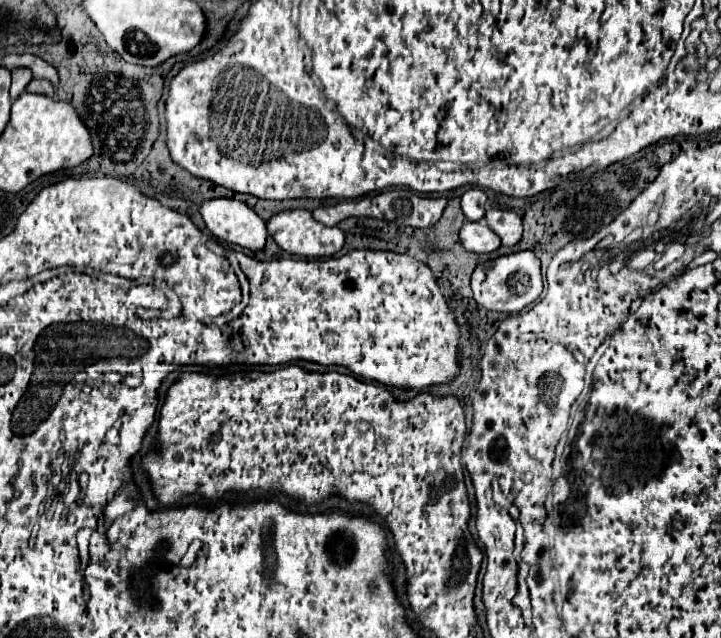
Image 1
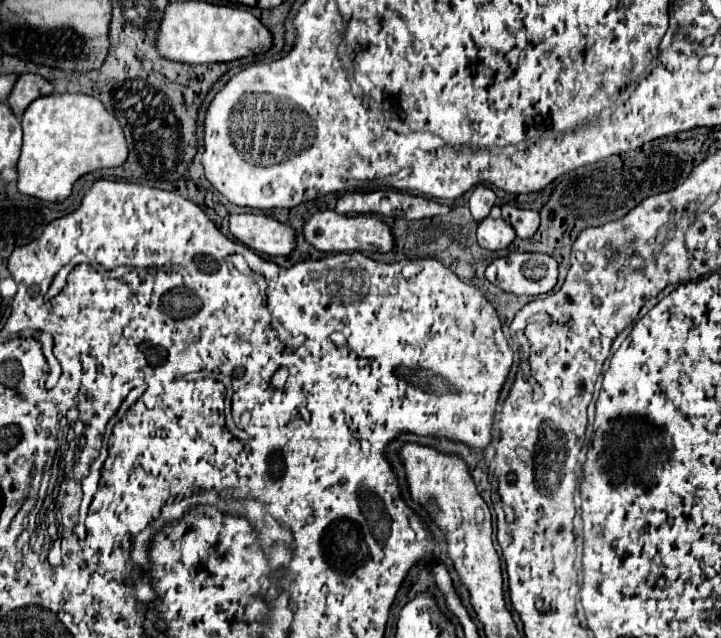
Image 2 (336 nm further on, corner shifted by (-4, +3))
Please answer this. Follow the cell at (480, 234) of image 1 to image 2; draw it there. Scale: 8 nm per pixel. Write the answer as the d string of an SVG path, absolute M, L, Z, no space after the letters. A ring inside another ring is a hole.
M485 217L483 221L479 221L477 241L483 249L489 249L489 251L507 249L513 239L515 239L515 231L507 221L491 219L491 217Z

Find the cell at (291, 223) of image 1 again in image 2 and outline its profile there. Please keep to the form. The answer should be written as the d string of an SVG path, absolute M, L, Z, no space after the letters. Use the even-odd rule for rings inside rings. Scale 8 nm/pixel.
M319 211L305 221L303 237L309 245L313 245L317 251L323 251L323 253L349 253L349 251L387 253L391 251L391 229L377 217L367 217L367 215L347 217L335 211Z

